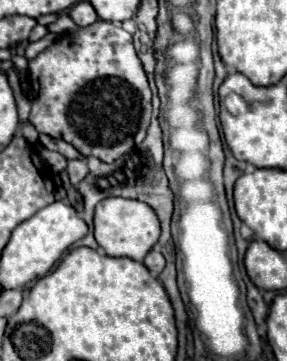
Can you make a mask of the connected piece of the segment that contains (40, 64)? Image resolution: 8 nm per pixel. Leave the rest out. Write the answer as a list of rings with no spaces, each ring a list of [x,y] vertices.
[[[98,20],[88,28],[80,28],[70,38],[62,36],[34,60],[30,60],[28,74],[32,86],[30,124],[38,132],[72,144],[84,158],[96,156],[106,164],[116,162],[120,156],[124,156],[144,140],[152,116],[152,92],[146,72],[136,56],[132,34],[124,28],[116,28],[112,22]]]

